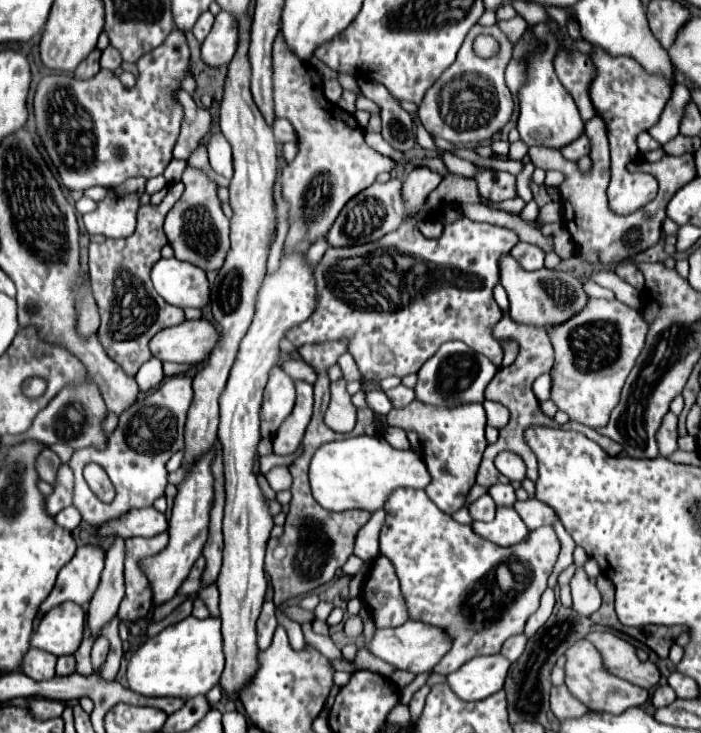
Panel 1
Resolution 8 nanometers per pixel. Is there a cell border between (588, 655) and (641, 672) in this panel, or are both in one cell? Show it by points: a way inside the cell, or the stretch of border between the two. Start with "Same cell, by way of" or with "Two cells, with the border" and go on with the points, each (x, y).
Two cells, with the border (587, 638), (599, 650), (604, 670), (607, 670), (611, 675), (619, 676), (619, 679), (624, 679), (637, 687), (649, 690)

